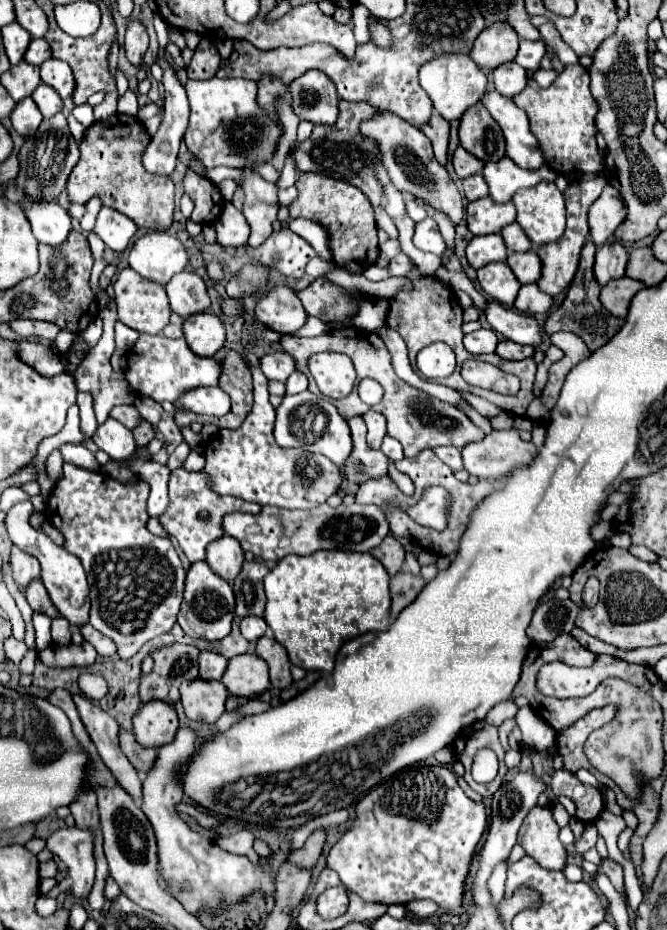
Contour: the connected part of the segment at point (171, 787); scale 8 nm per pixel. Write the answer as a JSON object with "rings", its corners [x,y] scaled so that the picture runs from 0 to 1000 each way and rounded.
{"rings":[[[267,783],[267,789],[261,798],[252,802],[243,802],[237,806],[234,822],[222,830],[216,839],[216,862],[213,862],[213,873],[222,877],[234,903],[237,903],[237,925],[240,925],[240,942],[258,953],[258,961],[273,970],[273,974],[285,981],[294,983],[297,978],[307,977],[315,982],[327,980],[327,968],[339,966],[342,970],[354,970],[360,963],[378,959],[378,957],[393,957],[399,961],[399,970],[405,972],[408,957],[411,957],[411,944],[405,940],[405,929],[402,925],[393,925],[387,931],[378,929],[369,920],[354,920],[345,918],[333,912],[327,912],[318,903],[303,901],[297,895],[285,892],[276,882],[267,880],[264,875],[264,865],[273,860],[276,849],[273,849],[273,834],[294,811],[300,798],[297,789],[288,783]]]}

